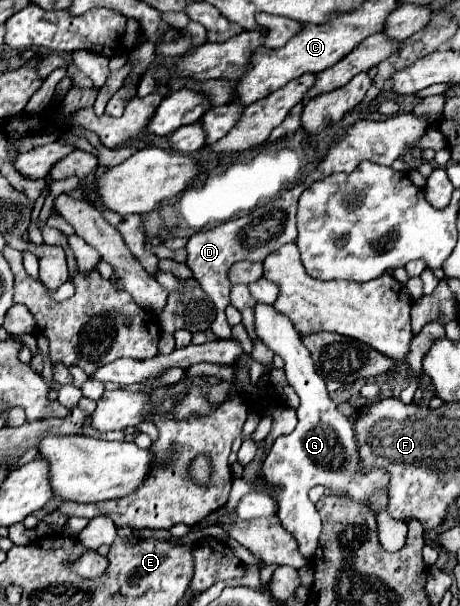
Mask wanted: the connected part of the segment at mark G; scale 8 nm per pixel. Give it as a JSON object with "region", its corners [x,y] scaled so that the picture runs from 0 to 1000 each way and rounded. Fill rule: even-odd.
{"region":[[[561,500],[557,550],[600,586],[617,592],[622,625],[652,655],[648,701],[630,718],[609,721],[596,731],[587,751],[578,754],[570,767],[570,781],[600,814],[604,856],[613,870],[622,870],[622,876],[639,883],[639,889],[648,893],[652,913],[665,922],[674,922],[683,909],[691,906],[691,883],[696,883],[696,850],[687,847],[683,830],[674,830],[670,823],[674,800],[704,800],[722,814],[757,820],[761,827],[800,837],[809,850],[822,850],[826,837],[809,830],[809,820],[843,807],[848,784],[835,774],[800,774],[800,777],[787,774],[765,695],[730,675],[726,662],[717,658],[709,645],[704,625],[683,609],[674,579],[665,579],[639,540],[630,540],[630,526],[596,513],[596,507]]]}

